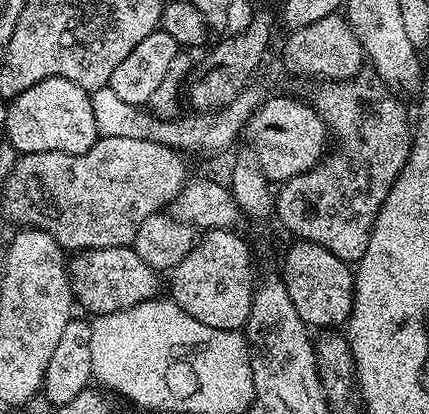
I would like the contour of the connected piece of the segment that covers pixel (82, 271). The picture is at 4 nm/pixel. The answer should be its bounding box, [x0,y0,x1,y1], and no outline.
[67,248,161,317]

